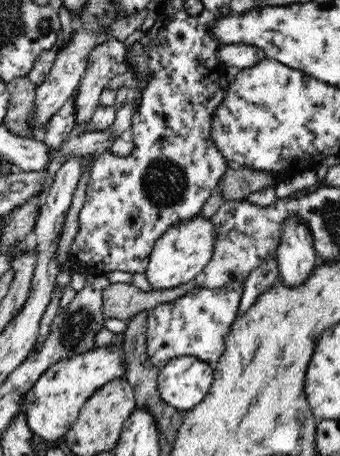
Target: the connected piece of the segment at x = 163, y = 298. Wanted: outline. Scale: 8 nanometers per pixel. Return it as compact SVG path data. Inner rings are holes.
M190 280L187 284L169 290L153 290L143 292L134 284L110 284L103 295L103 315L105 318L118 318L127 321L133 314L141 310L151 310L161 303L177 300L191 292L196 282Z

